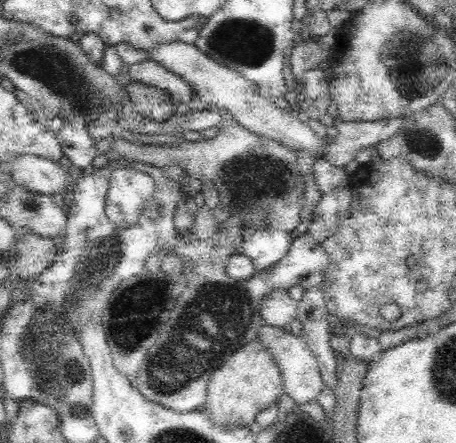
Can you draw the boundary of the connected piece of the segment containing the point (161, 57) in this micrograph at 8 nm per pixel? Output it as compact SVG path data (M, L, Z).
M179 41L161 43L146 51L149 60L160 63L165 69L181 77L194 90L196 99L199 99L207 108L215 108L224 113L229 112L231 117L239 125L245 127L255 135L269 137L273 142L282 143L285 147L296 151L314 152L316 155L324 155L326 139L323 139L301 122L295 113L288 108L281 108L279 104L261 97L257 93L256 85L245 79L240 73L229 69L211 57L199 51L194 44L187 44Z

